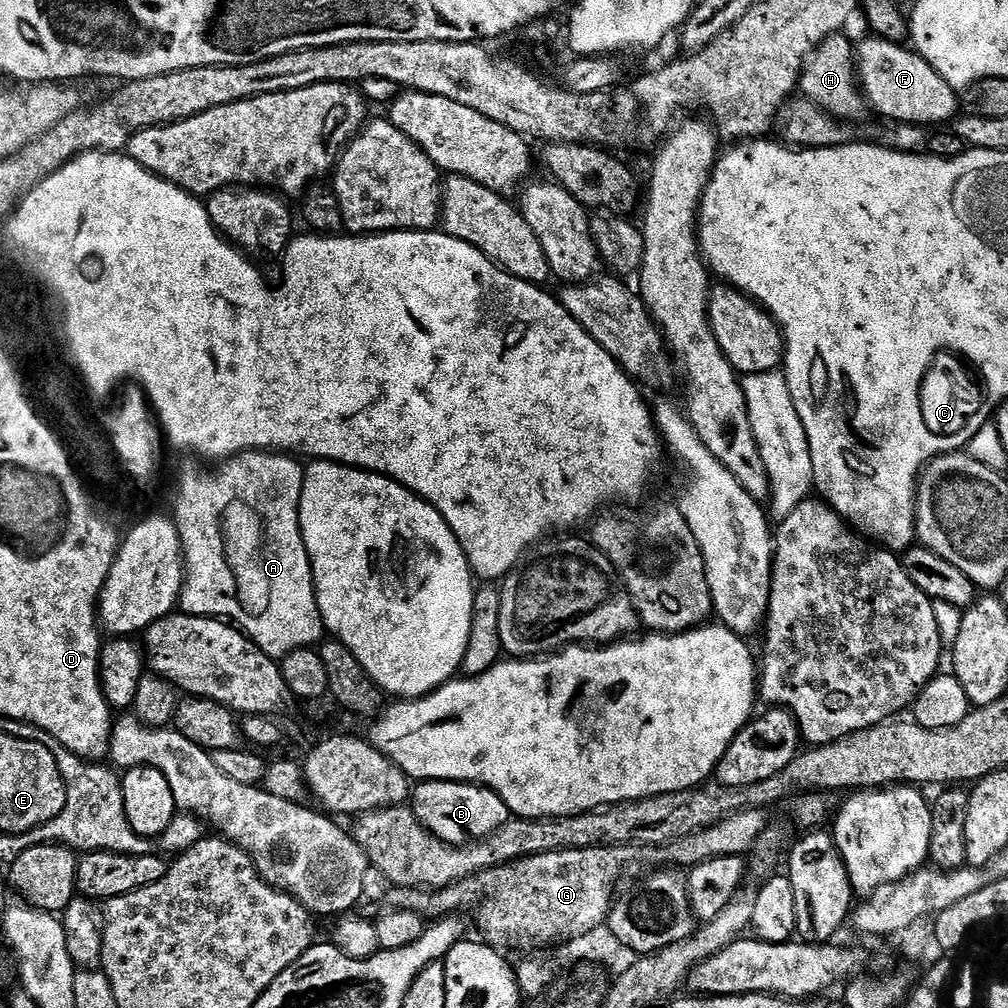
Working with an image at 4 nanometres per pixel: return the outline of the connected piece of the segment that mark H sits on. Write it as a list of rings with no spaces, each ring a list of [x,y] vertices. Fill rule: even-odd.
[[[837,34],[823,40],[817,46],[800,73],[798,88],[803,99],[814,102],[826,114],[830,114],[836,120],[853,122],[852,120],[860,120],[864,115],[869,115],[870,108],[858,83],[853,41],[848,41],[846,37],[847,35]]]

